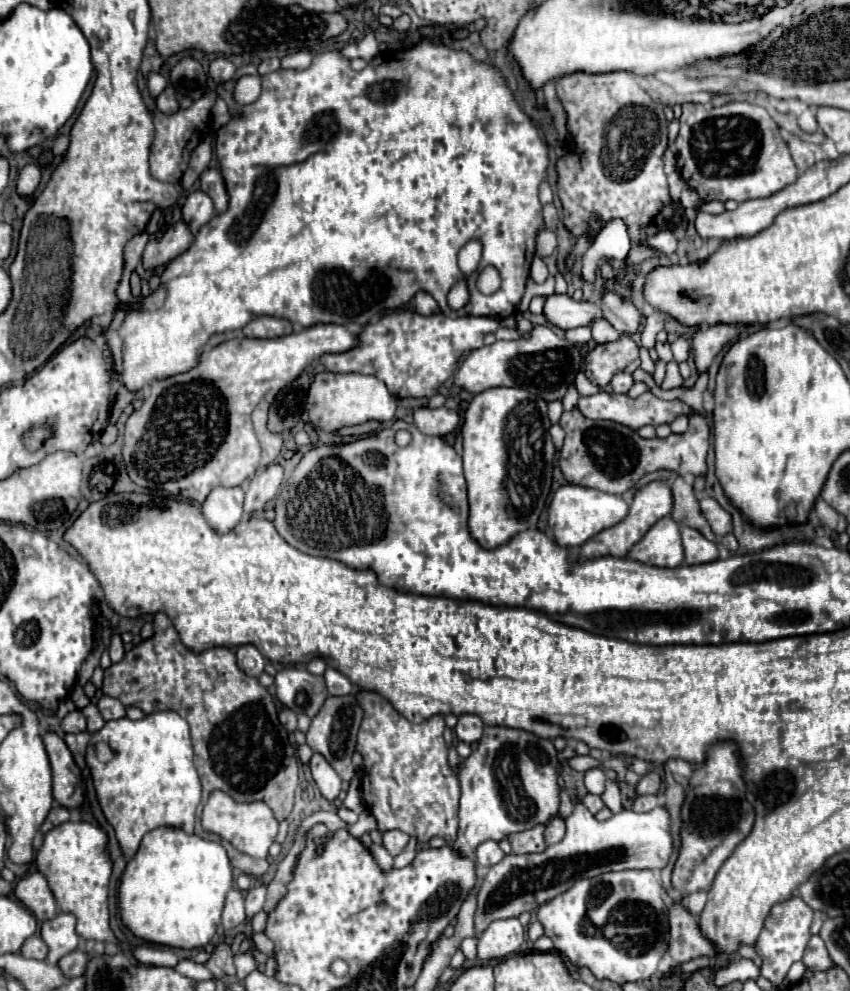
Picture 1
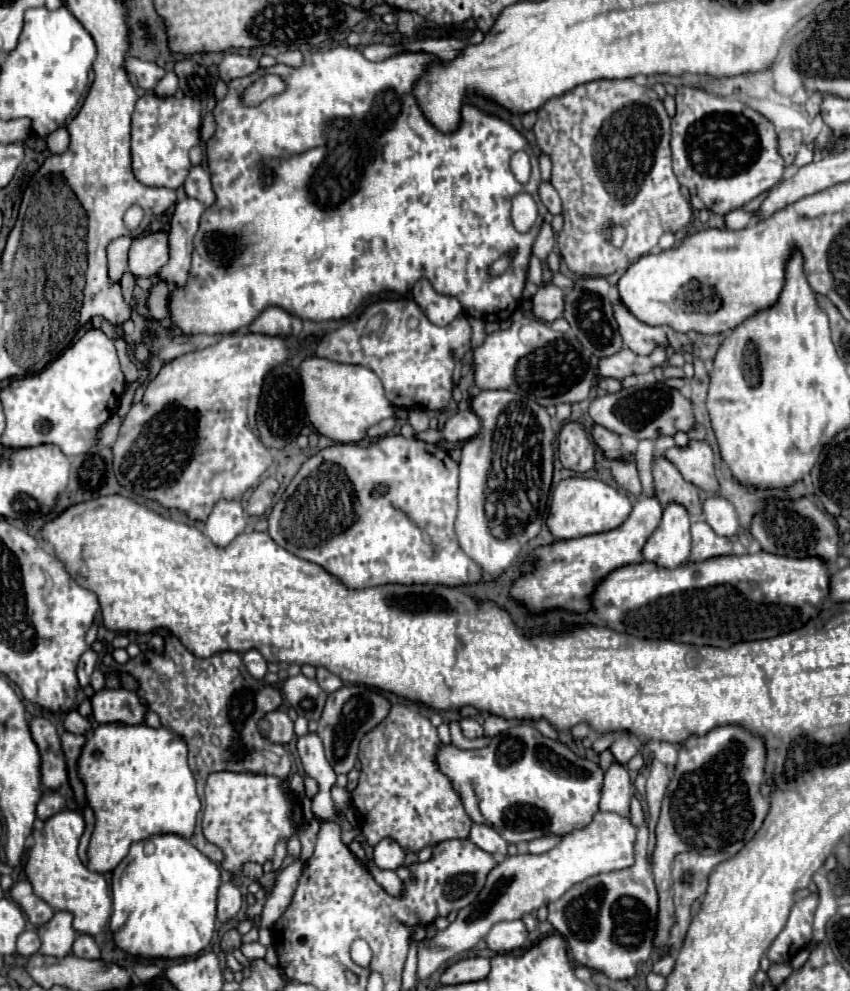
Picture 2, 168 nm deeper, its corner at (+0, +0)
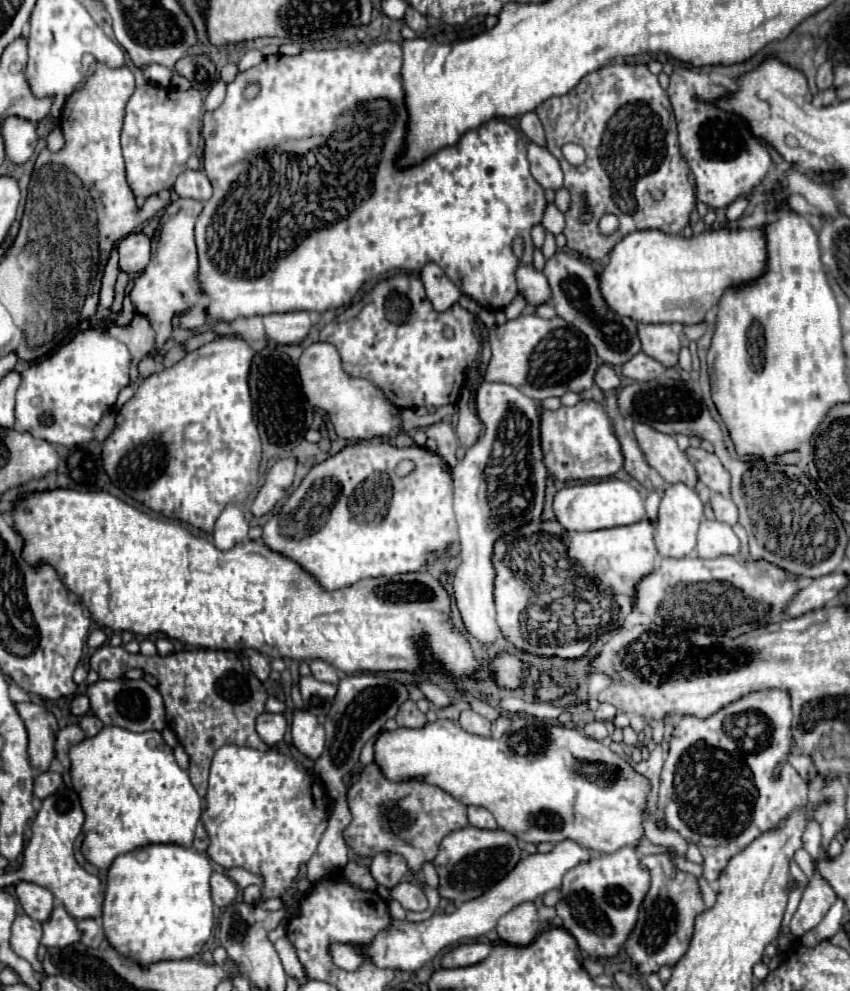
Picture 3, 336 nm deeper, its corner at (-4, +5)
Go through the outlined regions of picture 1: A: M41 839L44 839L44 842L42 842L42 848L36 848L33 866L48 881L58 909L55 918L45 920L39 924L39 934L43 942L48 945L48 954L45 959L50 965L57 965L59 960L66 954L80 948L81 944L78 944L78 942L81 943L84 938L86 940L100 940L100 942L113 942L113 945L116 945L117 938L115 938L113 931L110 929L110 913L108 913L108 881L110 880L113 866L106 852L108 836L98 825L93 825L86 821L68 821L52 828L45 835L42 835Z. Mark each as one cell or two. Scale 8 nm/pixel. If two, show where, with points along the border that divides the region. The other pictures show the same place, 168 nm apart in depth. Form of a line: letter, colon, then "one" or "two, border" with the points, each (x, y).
A: two, border (58, 911), (69, 912), (74, 916), (76, 919), (74, 928), (80, 940)

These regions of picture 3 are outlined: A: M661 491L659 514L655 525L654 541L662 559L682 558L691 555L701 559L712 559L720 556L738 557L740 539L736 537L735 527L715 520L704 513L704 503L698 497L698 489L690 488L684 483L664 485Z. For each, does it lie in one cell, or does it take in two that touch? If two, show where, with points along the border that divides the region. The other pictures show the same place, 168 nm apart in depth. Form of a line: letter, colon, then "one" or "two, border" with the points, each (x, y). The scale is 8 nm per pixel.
A: two, border (707, 516), (698, 525), (694, 554)

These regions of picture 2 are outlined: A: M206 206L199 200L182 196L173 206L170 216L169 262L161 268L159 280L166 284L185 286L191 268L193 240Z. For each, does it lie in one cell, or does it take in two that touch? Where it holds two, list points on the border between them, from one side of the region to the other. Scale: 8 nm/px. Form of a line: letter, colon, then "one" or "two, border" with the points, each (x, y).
A: one

